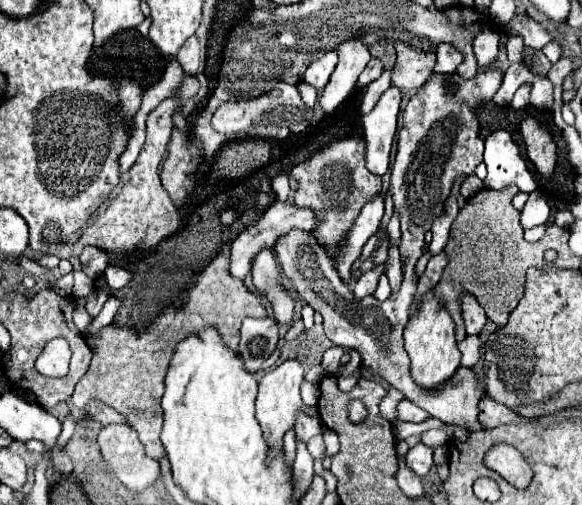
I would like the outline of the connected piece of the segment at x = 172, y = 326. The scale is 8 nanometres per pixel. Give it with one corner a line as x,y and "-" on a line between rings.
226,242
220,254
198,274
198,280
194,280
194,284
186,290
184,306
164,308
148,328
118,328
114,324
108,324
98,332
88,332
92,316
84,310
84,306
76,306
74,310
74,324
92,348
92,362
88,372
76,384
72,406
84,410
88,400
92,398
98,398
104,404
112,406
138,432
140,442
146,446
146,454
158,462
166,458
166,450
160,442
160,398
164,392
166,368
170,364
170,356
174,356
176,344
182,342
186,336
198,334
202,328
218,328
222,342
230,350
238,352
238,330
242,320
246,316
268,316
264,296
250,290
244,280
230,276
230,248
232,242

